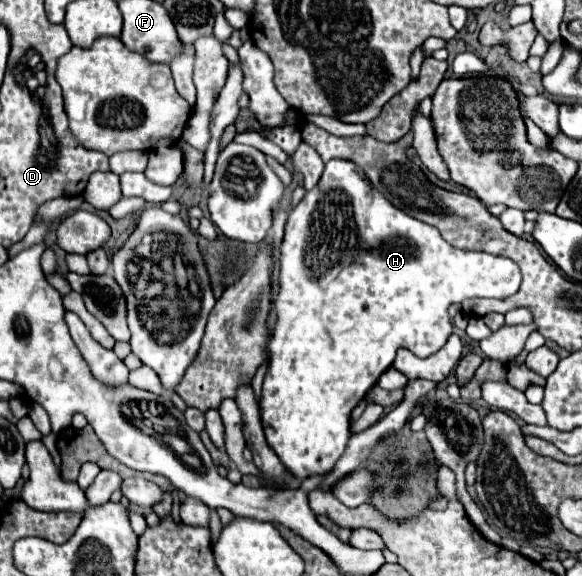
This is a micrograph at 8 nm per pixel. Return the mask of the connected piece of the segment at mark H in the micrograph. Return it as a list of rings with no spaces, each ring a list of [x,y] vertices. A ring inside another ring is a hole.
[[[330,160],[324,168],[324,174],[320,182],[306,192],[306,196],[300,200],[300,204],[290,212],[288,222],[286,222],[286,234],[280,246],[280,274],[278,274],[278,294],[276,294],[276,324],[272,332],[272,340],[268,344],[268,372],[264,378],[264,390],[262,390],[262,402],[260,402],[260,416],[262,416],[262,426],[268,444],[284,462],[286,470],[290,470],[292,476],[296,478],[310,478],[310,476],[322,476],[330,472],[336,464],[336,460],[342,456],[346,442],[350,438],[350,414],[356,408],[356,404],[366,396],[366,392],[378,382],[380,374],[386,372],[396,356],[398,348],[410,348],[416,356],[426,358],[430,354],[436,354],[450,338],[454,332],[452,320],[448,318],[448,306],[452,302],[462,302],[466,298],[508,298],[518,292],[520,286],[520,268],[514,260],[502,258],[502,256],[492,256],[486,252],[466,252],[450,246],[446,240],[442,240],[440,232],[424,224],[406,212],[398,210],[392,206],[378,190],[372,190],[370,182],[362,178],[364,172],[348,162],[348,160]]]

